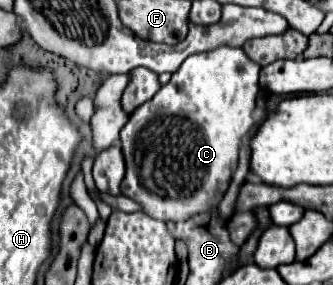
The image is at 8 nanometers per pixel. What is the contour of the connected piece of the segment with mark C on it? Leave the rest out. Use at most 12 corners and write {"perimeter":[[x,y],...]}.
{"perimeter":[[241,48],[189,56],[121,130],[121,194],[181,222],[255,124]]}

